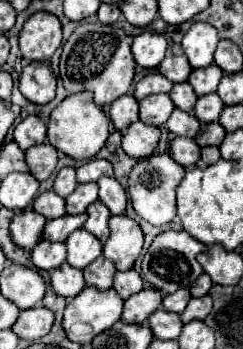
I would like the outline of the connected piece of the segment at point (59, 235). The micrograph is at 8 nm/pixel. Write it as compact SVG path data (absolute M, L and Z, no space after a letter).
M77 214L77 216L61 216L61 218L55 218L55 220L47 220L45 224L45 230L43 230L43 238L49 240L49 242L65 242L67 236L75 230L79 230L87 220L87 214Z

